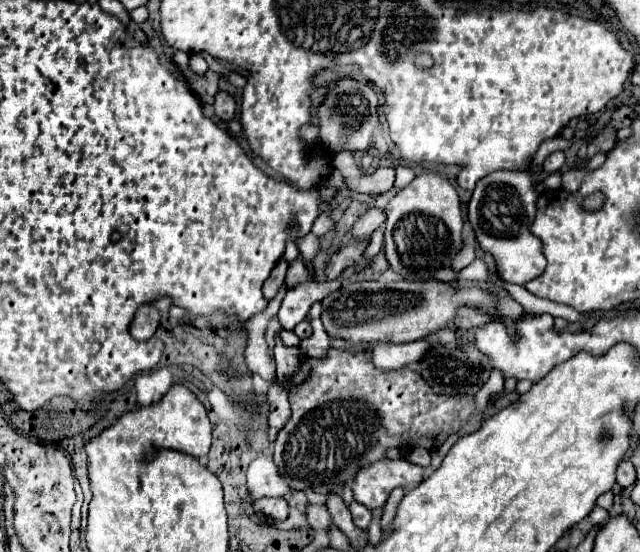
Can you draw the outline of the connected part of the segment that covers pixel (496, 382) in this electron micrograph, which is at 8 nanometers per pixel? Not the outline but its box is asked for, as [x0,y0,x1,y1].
[476,369,504,407]

